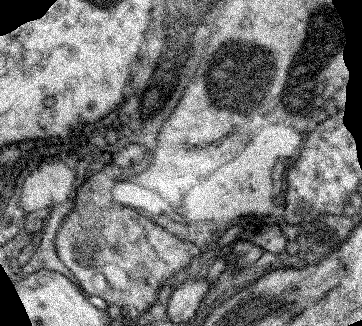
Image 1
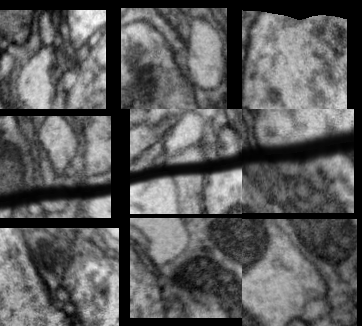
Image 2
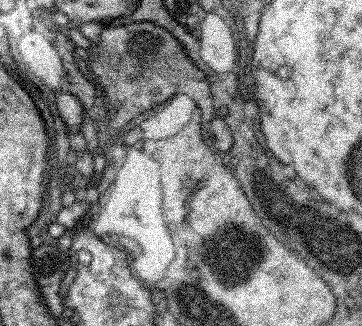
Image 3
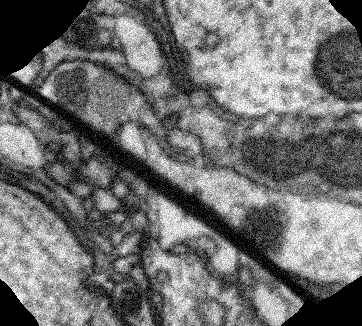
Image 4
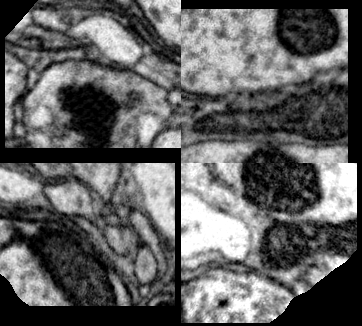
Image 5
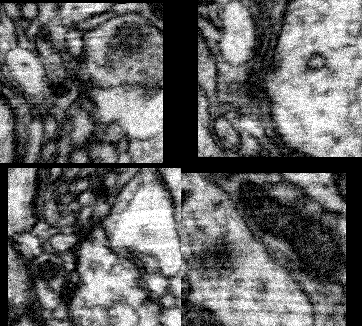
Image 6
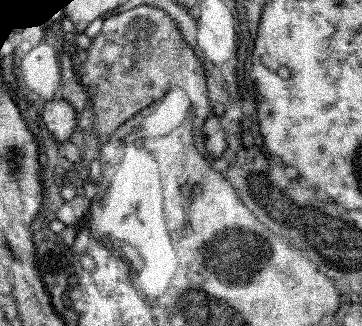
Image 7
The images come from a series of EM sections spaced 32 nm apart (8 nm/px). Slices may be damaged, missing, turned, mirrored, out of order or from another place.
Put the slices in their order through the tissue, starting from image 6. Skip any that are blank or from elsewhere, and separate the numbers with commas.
6, 4, 3, 7, 1, 2, 5

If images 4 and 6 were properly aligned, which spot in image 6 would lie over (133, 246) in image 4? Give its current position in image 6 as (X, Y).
(79, 230)

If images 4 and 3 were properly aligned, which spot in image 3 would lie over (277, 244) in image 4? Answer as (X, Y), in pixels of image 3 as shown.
(236, 276)

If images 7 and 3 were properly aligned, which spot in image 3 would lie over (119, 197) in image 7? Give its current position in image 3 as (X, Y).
(118, 198)

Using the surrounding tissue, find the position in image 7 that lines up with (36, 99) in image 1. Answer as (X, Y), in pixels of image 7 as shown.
(290, 61)

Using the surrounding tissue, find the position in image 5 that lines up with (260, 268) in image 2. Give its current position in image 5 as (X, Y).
(321, 178)

